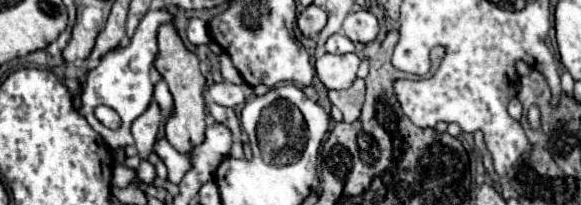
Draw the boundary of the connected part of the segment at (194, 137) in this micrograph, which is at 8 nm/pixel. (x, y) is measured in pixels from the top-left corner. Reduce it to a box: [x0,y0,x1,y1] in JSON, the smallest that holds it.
[155,23,207,153]

